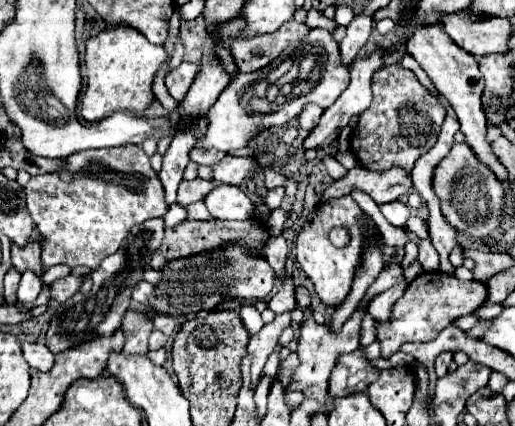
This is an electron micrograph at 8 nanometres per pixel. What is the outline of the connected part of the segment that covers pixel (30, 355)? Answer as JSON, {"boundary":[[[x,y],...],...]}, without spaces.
{"boundary":[[[23,344],[23,356],[25,360],[29,362],[29,366],[33,370],[39,370],[39,372],[49,372],[53,368],[53,362],[55,362],[55,356],[49,352],[49,348],[45,344]]]}

